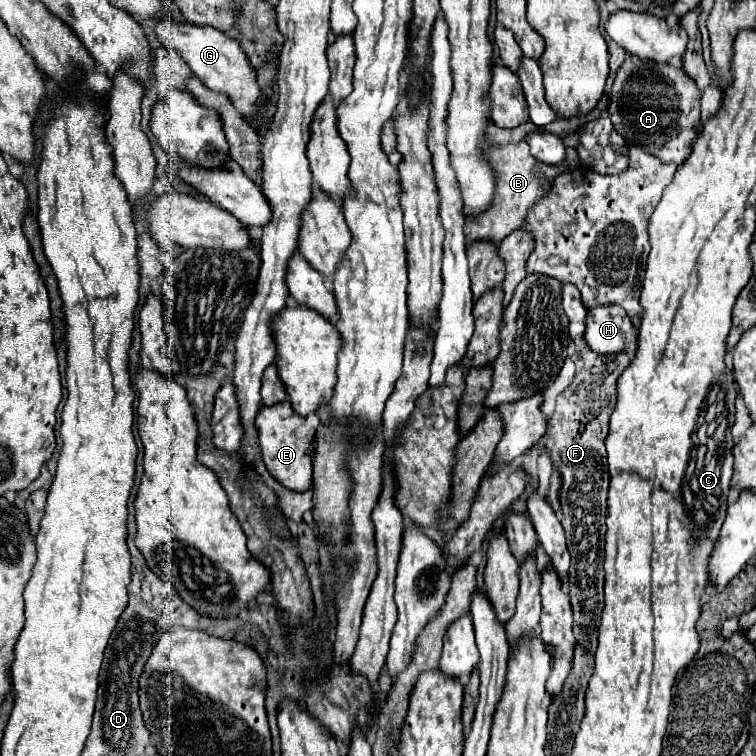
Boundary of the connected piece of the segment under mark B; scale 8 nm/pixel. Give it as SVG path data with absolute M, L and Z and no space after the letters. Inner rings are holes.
M522 141L518 145L496 145L490 151L486 151L486 161L496 173L496 191L494 191L494 201L490 203L490 209L486 213L480 213L478 217L466 217L464 233L466 241L490 241L490 243L500 243L504 237L508 237L512 231L516 231L522 221L526 219L528 209L546 197L550 191L550 185L558 173L572 171L580 166L580 160L576 148L567 148L568 160L564 166L544 165L530 157L530 147Z

